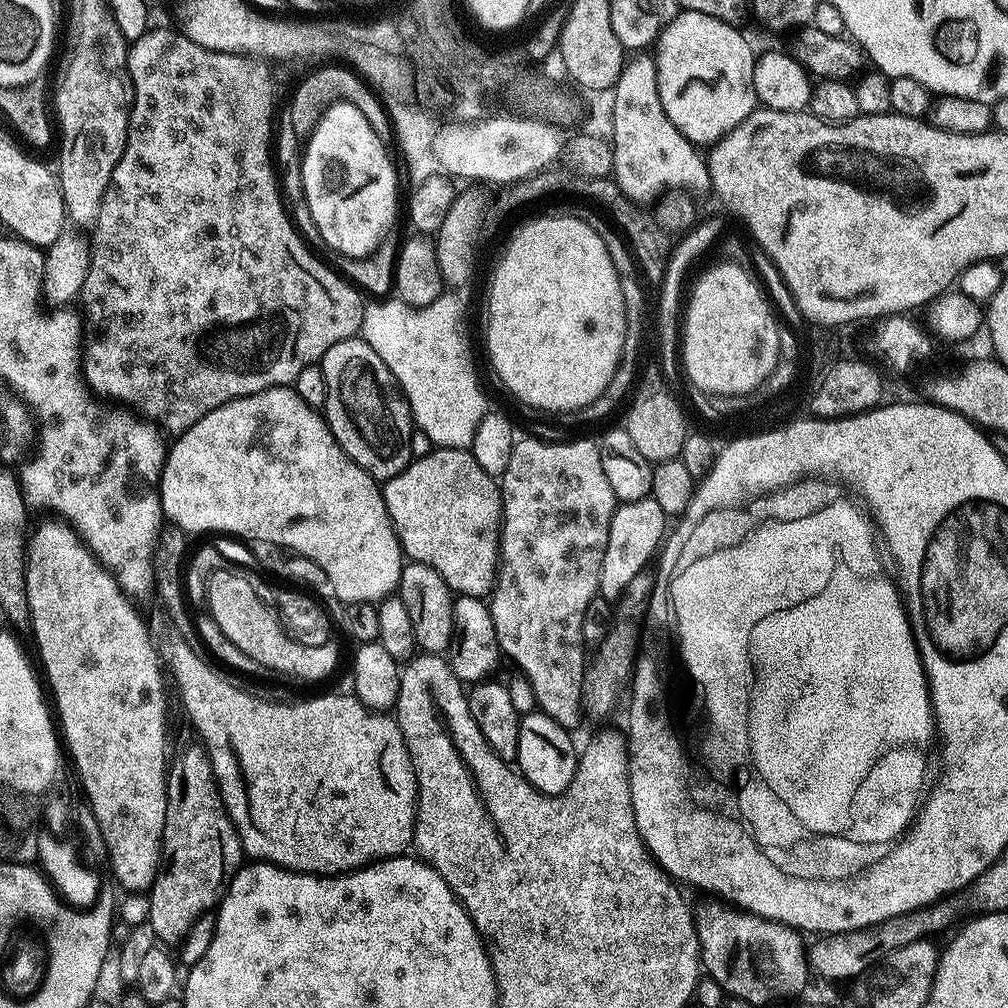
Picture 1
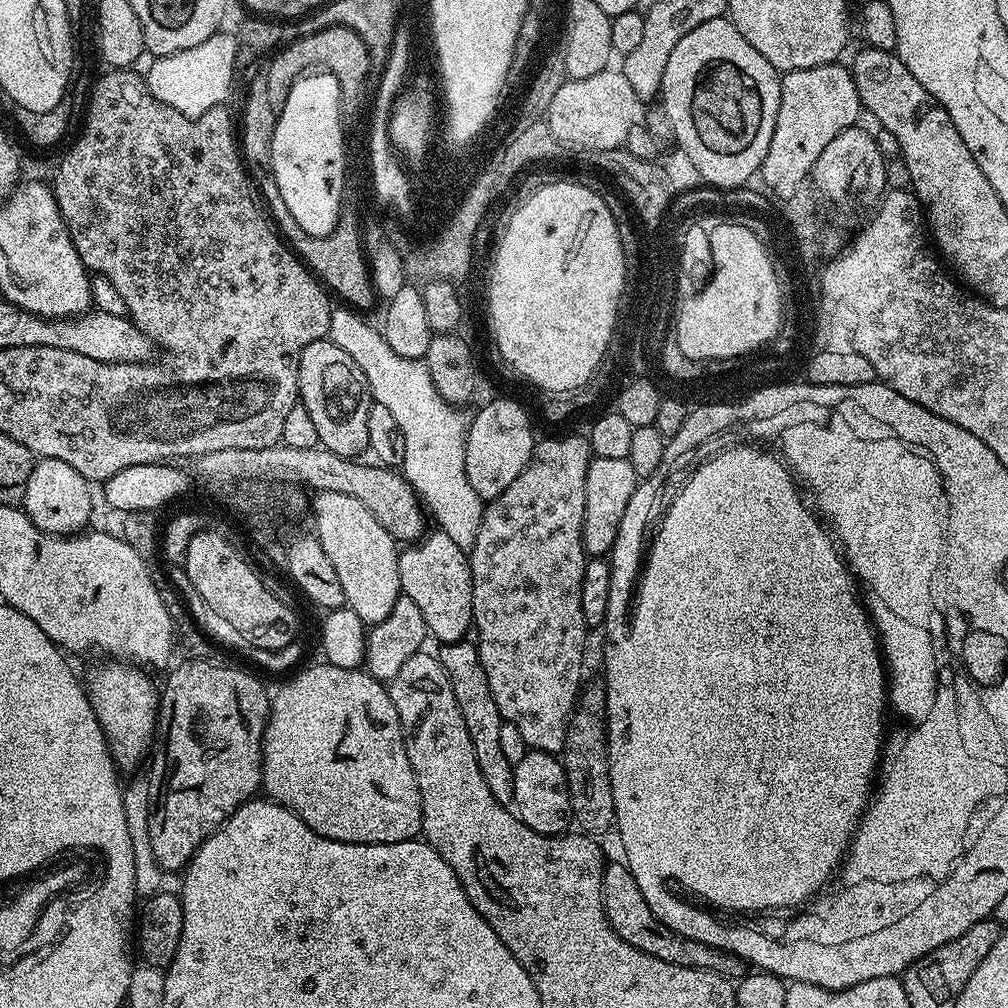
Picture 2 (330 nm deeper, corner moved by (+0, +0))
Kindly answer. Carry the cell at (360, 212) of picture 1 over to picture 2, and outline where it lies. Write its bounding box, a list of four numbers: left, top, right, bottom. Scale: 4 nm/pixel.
[272,70,342,236]

